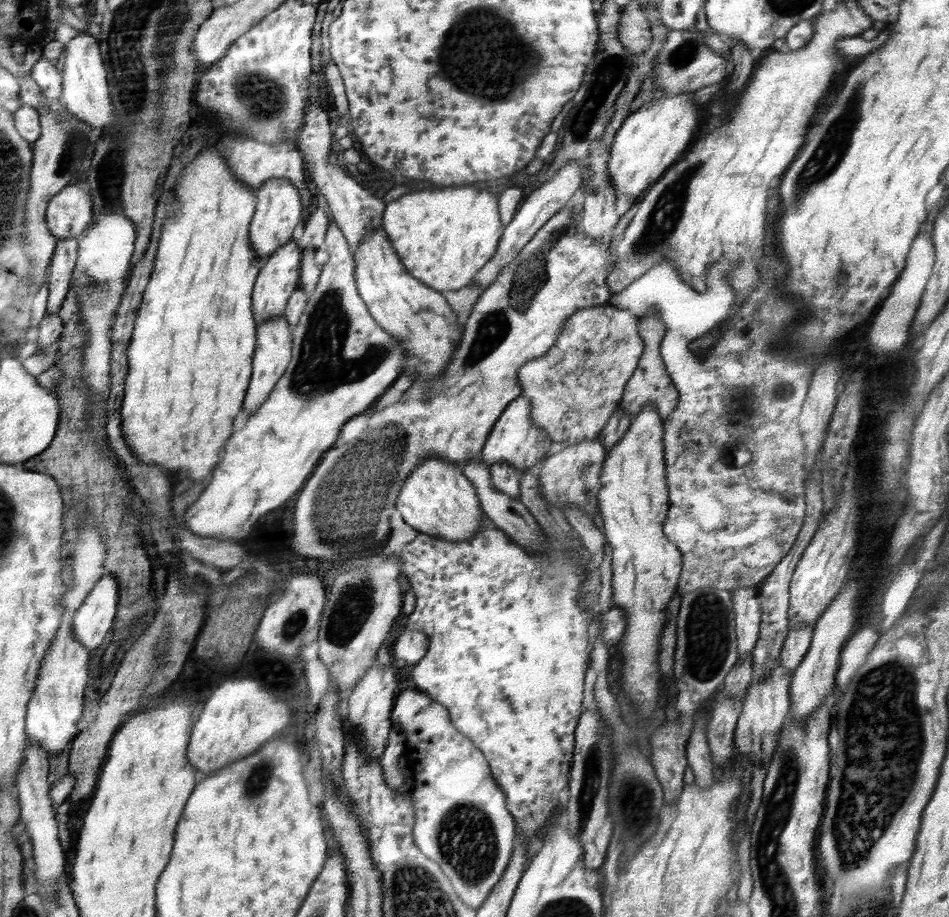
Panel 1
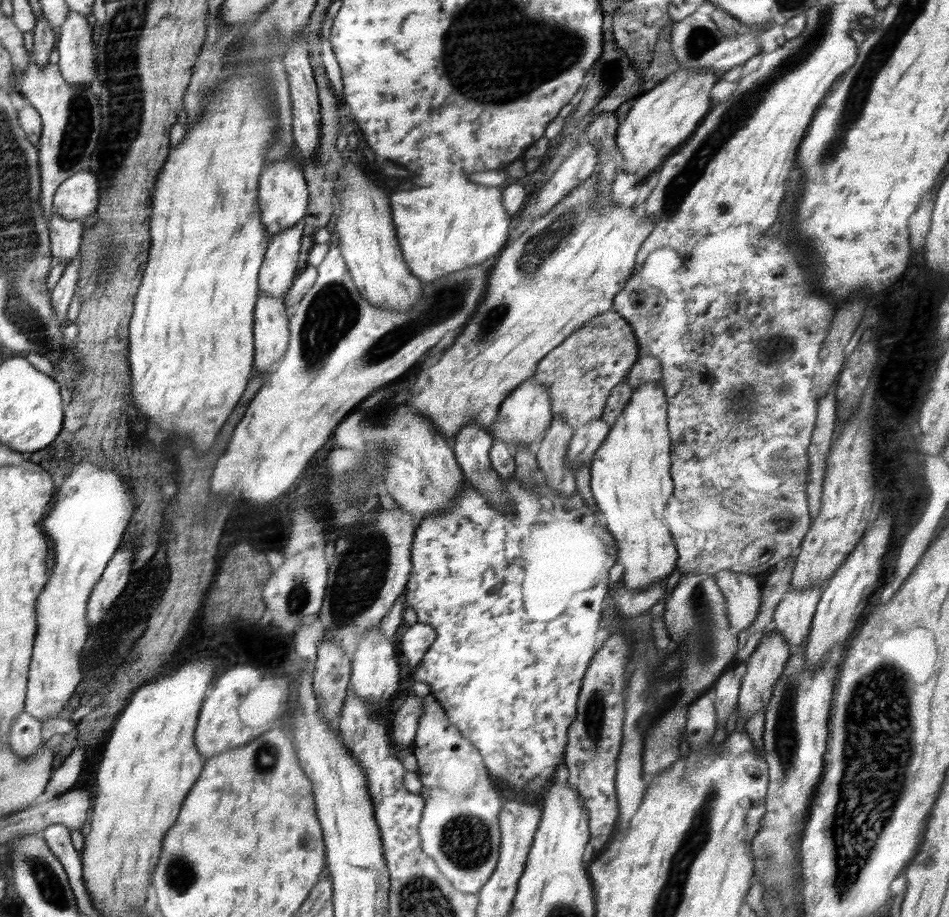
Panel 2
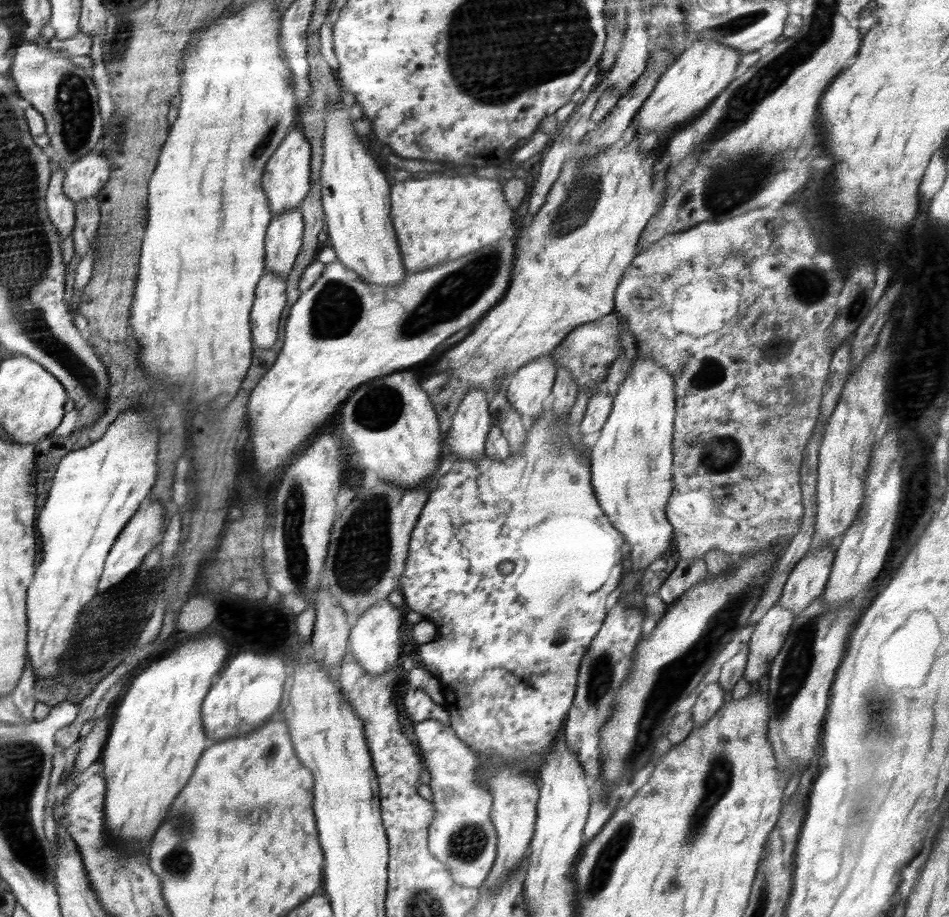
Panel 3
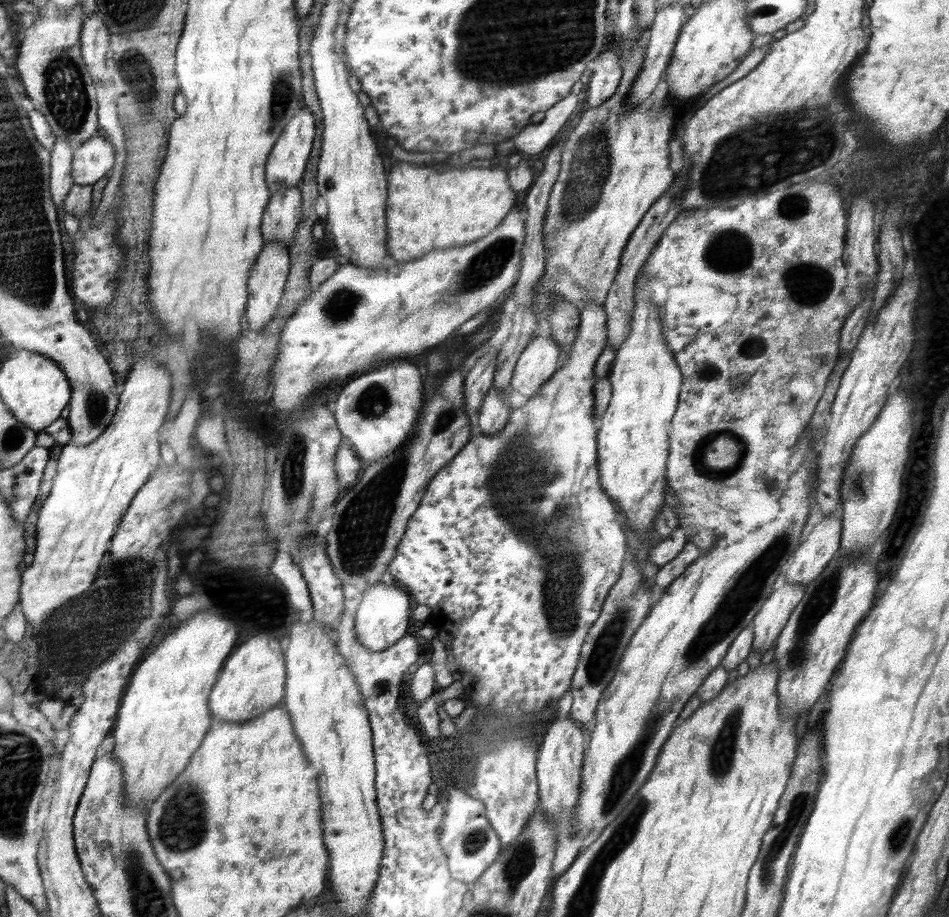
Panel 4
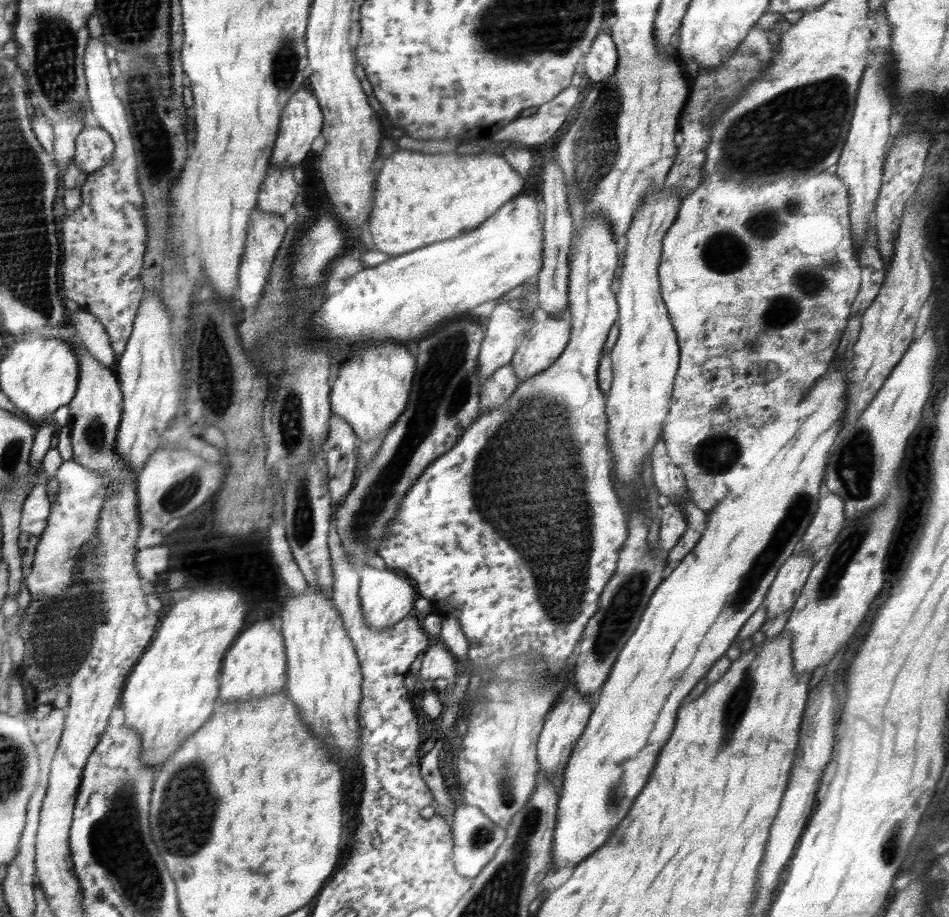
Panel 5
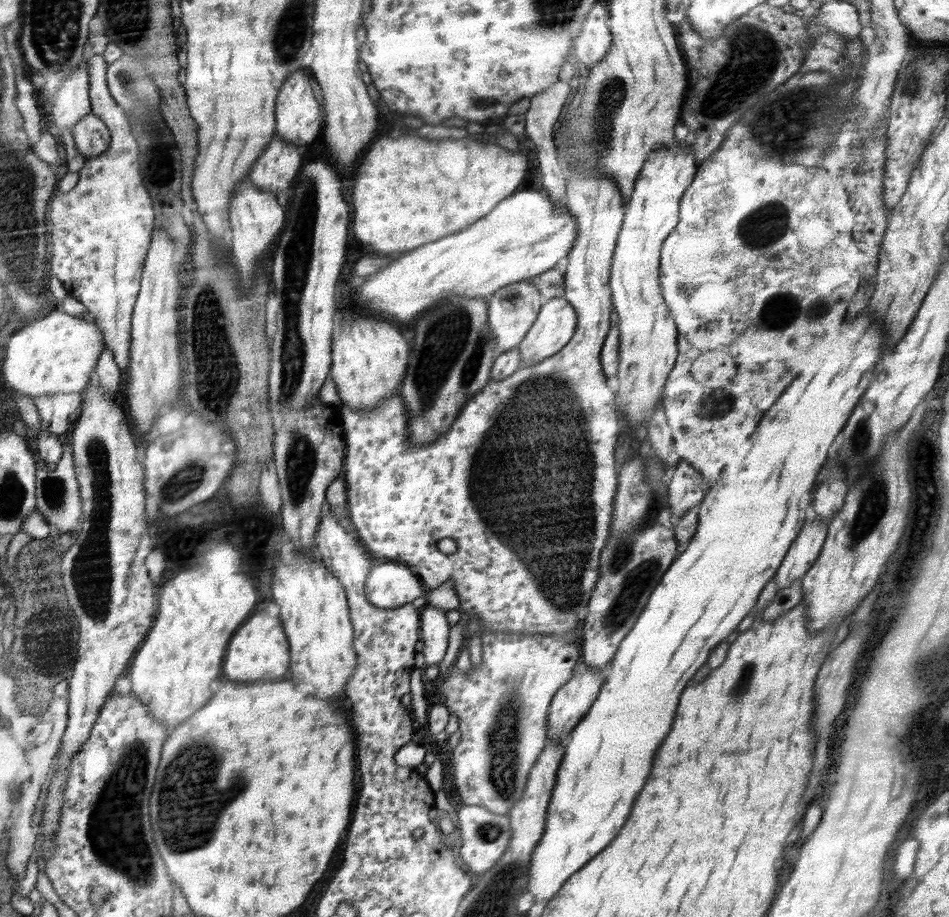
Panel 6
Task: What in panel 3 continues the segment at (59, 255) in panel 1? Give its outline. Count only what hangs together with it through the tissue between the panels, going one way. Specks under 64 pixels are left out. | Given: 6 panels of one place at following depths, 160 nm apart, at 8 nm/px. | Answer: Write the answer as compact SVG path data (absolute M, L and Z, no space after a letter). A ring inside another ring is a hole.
M59 166L59 168L52 171L50 189L46 194L47 213L62 238L73 234L76 210L76 203L64 196L62 192L65 170L66 168L63 166Z

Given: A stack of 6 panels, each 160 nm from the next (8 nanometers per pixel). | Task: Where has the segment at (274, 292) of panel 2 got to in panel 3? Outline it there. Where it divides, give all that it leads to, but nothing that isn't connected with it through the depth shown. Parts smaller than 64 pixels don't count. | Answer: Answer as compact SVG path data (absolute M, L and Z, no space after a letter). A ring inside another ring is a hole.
M291 208L273 216L266 236L266 272L287 278L303 248L303 211Z

